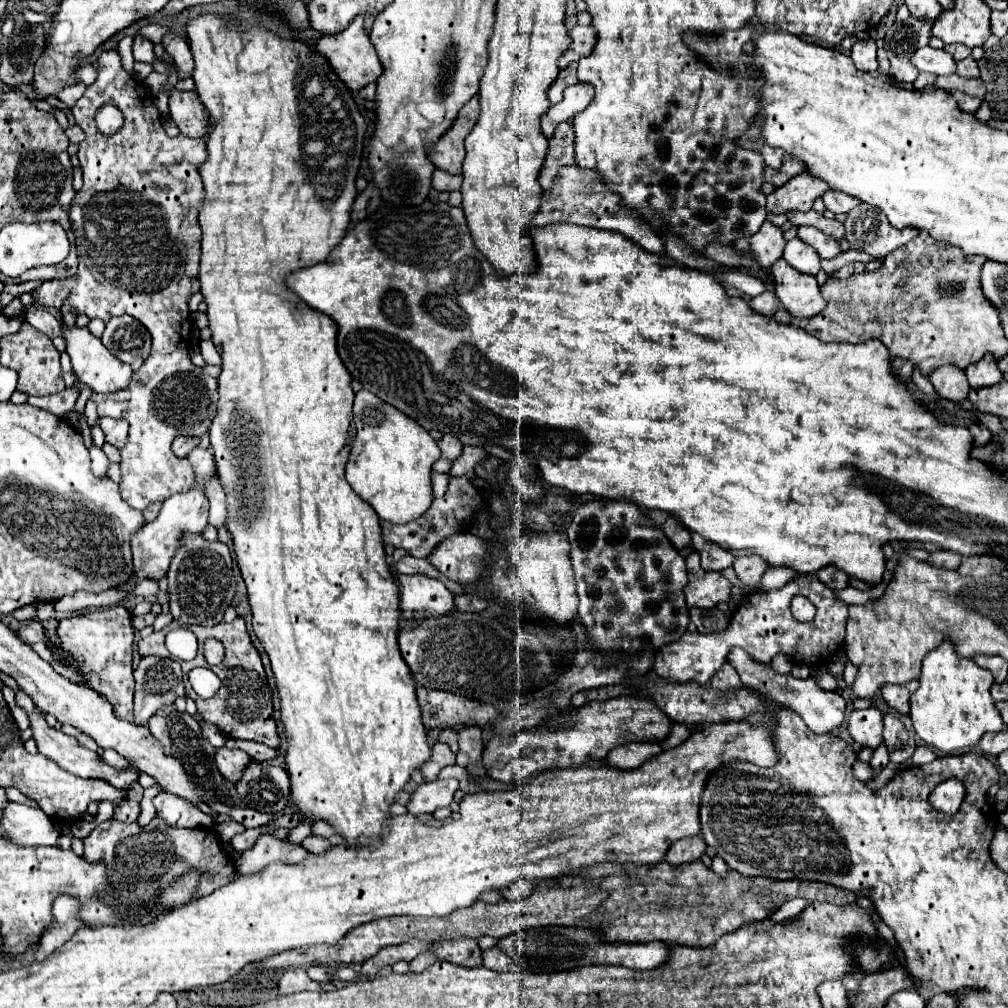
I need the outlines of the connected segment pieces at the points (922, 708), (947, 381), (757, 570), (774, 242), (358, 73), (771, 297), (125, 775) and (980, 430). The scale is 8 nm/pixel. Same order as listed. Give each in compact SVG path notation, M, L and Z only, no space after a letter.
M944 640L924 658L920 688L910 696L910 718L916 734L928 746L954 752L978 744L984 732L1000 732L1004 722L990 696L992 684L992 674L986 668L980 668L972 658L956 656L956 648Z
M940 366L940 368L936 368L932 372L930 382L934 384L936 392L942 398L946 398L950 402L956 402L956 404L966 400L968 390L970 390L970 384L968 384L964 372L958 370L956 366Z
M742 556L742 558L736 558L734 560L736 576L740 578L740 582L746 588L752 588L752 590L758 588L760 578L766 572L766 568L768 568L768 564L760 556Z
M764 222L756 234L748 236L748 240L738 240L736 246L738 250L752 250L758 264L762 268L770 268L782 256L786 240L778 226Z
M356 16L350 26L344 32L338 32L336 36L322 36L316 44L316 48L328 56L332 68L336 74L346 82L350 90L360 90L370 82L376 82L378 76L384 72L384 66L380 64L376 56L374 44L370 44L370 34L364 30L364 16Z
M766 290L760 296L756 296L756 298L750 300L750 308L754 312L758 312L758 314L768 316L768 320L770 320L770 318L774 318L776 310L780 308L780 300L778 300L778 296L772 290Z
M22 690L16 694L16 702L18 702L18 706L22 706L22 708L28 712L28 718L30 718L30 724L32 724L32 730L34 730L34 740L36 740L36 744L38 744L40 754L44 754L44 756L48 756L50 760L54 760L54 762L56 762L60 768L64 768L66 772L72 772L72 774L82 776L82 778L100 778L100 780L106 780L108 784L114 784L114 788L120 788L120 790L128 788L132 782L138 780L138 772L136 772L136 770L130 770L130 768L128 768L128 770L112 768L112 766L108 766L96 752L82 748L82 746L76 742L74 736L68 736L68 734L64 734L64 732L56 732L54 728L50 728L50 726L46 724L44 716L42 716L40 712L36 712L34 702L32 702Z
M970 424L968 430L970 430L972 436L974 436L974 444L972 444L974 448L984 446L984 444L988 444L988 442L992 440L992 432L990 432L986 426L982 426L982 424Z

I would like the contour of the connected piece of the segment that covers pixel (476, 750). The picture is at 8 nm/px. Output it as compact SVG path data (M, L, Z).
M468 726L468 728L462 728L458 732L458 744L460 744L460 750L456 754L456 762L458 766L470 766L470 764L476 764L482 760L482 750L484 750L484 744L482 744L482 730L476 728L476 726Z

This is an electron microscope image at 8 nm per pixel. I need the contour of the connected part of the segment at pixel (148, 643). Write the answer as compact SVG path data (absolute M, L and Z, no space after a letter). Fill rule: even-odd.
M172 622L170 626L162 628L160 632L152 632L150 636L142 638L142 640L138 642L138 654L140 654L140 656L162 656L164 636L166 636L170 630L174 630L174 628L180 628L180 624Z

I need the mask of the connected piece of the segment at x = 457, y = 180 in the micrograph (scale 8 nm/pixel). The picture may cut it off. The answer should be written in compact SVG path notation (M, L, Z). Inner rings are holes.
M440 168L434 170L434 176L432 176L432 186L436 190L458 190L462 186L462 176L460 174L450 174L450 172L444 172Z

